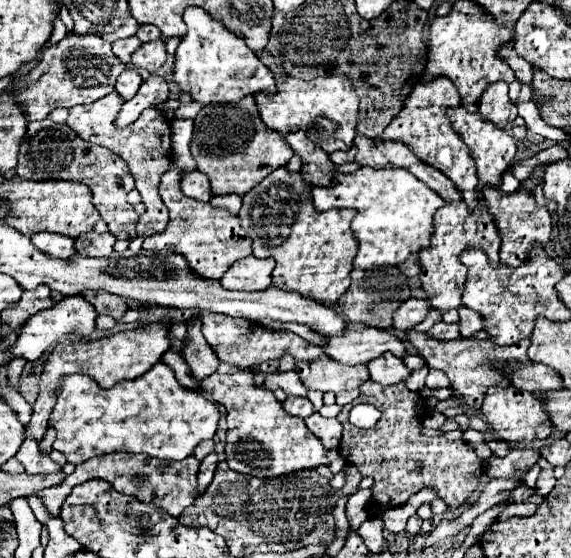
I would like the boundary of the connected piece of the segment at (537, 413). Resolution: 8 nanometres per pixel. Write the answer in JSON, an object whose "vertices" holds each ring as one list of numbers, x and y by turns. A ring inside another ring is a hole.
{"vertices":[[490,387,486,393,486,399,480,409,490,425,490,429,498,435,500,441,506,441,510,445,530,445,524,441,544,441,552,435,552,423,548,421,542,403,528,391,520,391,516,387]]}

